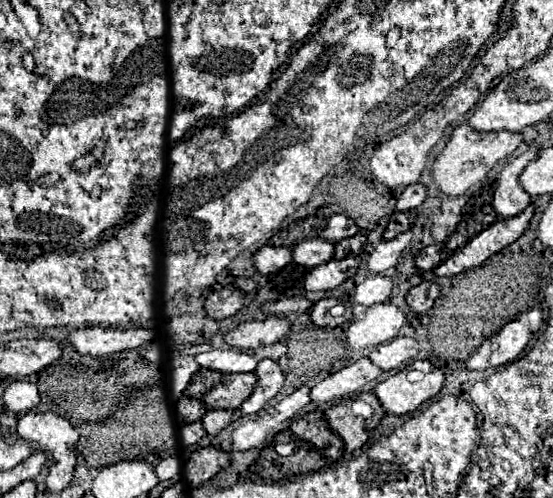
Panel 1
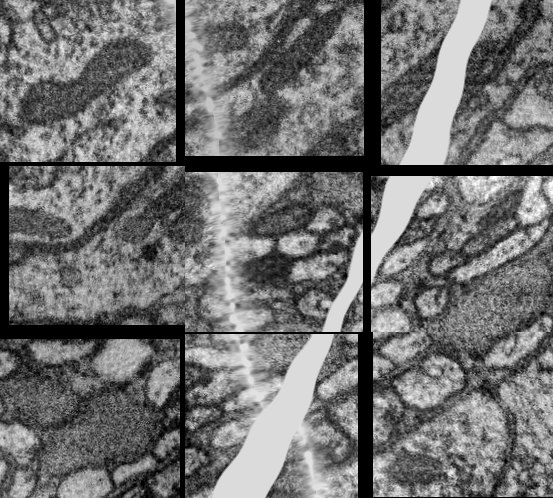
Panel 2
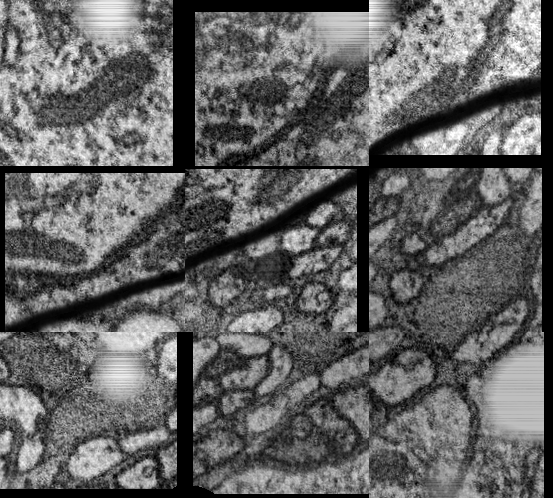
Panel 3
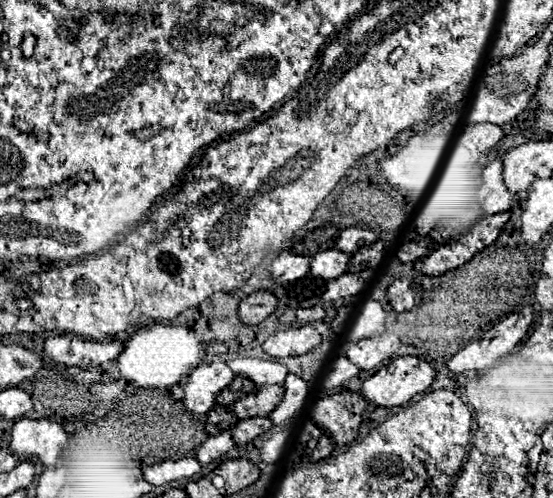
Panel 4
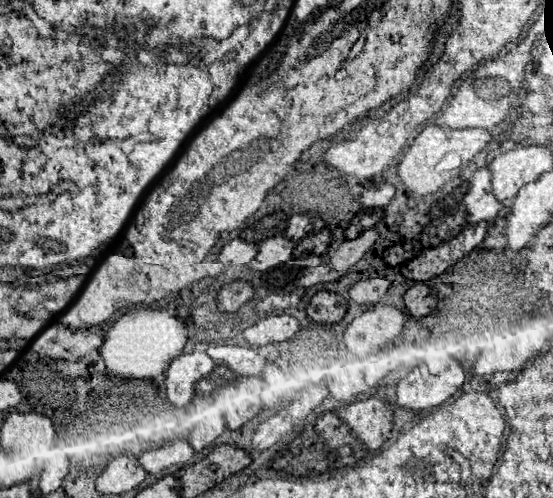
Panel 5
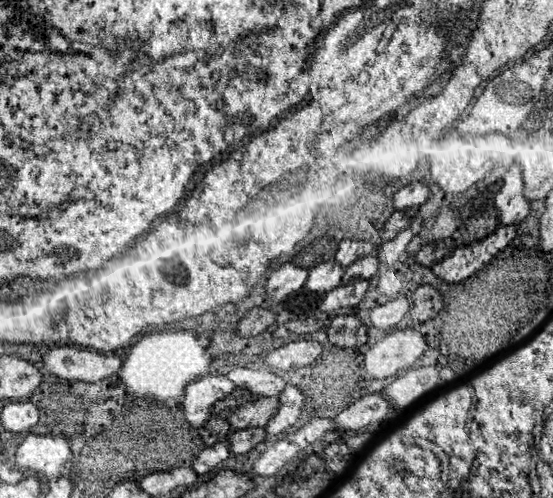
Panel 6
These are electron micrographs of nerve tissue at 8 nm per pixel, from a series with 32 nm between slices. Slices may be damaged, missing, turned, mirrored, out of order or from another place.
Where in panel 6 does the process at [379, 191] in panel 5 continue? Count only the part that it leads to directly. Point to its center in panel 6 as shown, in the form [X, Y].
[416, 193]

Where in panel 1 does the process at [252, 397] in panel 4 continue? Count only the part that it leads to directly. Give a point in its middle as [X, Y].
[232, 393]

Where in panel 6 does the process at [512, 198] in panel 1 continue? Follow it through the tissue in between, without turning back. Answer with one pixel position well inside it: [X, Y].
[510, 203]

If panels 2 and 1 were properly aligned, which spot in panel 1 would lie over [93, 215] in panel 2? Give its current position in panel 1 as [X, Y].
[114, 219]

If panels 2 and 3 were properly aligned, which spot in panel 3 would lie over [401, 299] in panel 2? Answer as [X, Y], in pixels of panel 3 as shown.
[379, 281]

